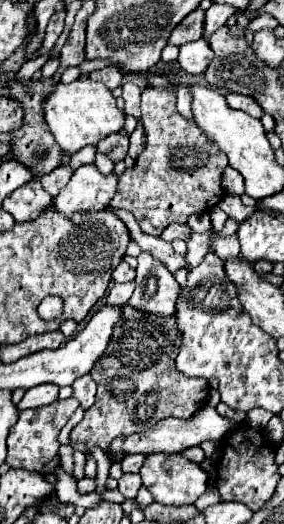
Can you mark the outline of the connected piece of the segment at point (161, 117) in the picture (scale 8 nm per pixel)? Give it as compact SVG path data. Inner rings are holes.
M146 88L142 92L142 124L144 124L144 132L146 132L146 148L138 156L136 166L122 172L122 176L118 180L118 194L112 198L110 208L132 212L134 218L138 220L142 232L160 236L162 230L170 222L186 224L190 214L206 212L222 200L222 196L224 196L222 174L228 166L228 158L214 142L210 142L206 138L206 134L198 128L198 124L194 120L184 118L176 110L176 90Z

